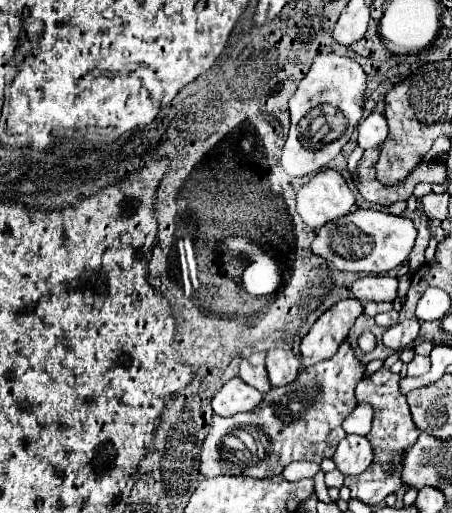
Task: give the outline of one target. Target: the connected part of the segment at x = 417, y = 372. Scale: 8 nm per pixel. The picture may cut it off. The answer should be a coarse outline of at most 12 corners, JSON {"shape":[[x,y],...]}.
{"shape":[[415,356],[407,364],[409,376],[421,376],[429,370],[427,356]]}

